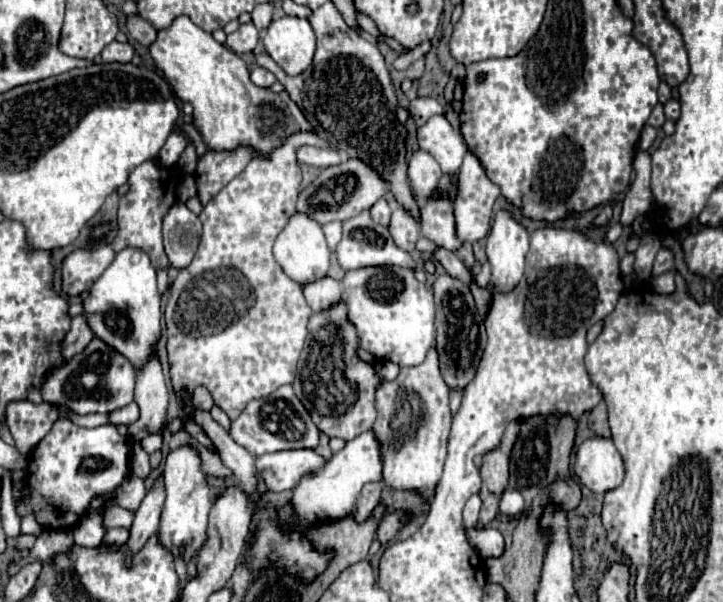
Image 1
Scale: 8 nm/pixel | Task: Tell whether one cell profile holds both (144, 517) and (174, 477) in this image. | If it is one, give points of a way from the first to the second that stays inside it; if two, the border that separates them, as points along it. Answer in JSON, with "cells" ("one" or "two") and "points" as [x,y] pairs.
{"cells":"two","points":[[157,533],[158,525],[161,521],[161,512],[163,512],[166,498],[165,483],[162,475]]}

